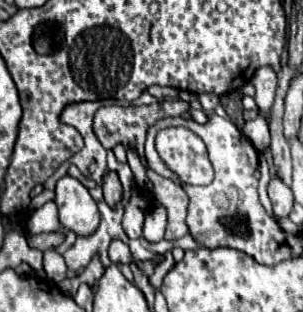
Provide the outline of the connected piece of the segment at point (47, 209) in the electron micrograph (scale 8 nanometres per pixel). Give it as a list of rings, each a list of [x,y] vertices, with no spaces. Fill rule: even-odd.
[[[53,201],[45,203],[43,207],[35,209],[27,219],[27,233],[51,233],[59,231],[59,217],[57,217],[57,205]]]

